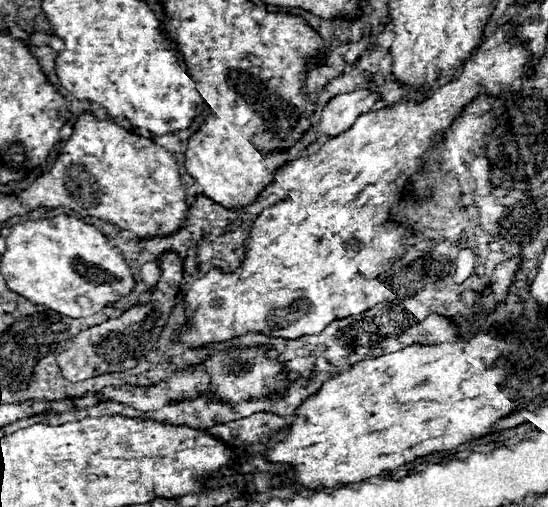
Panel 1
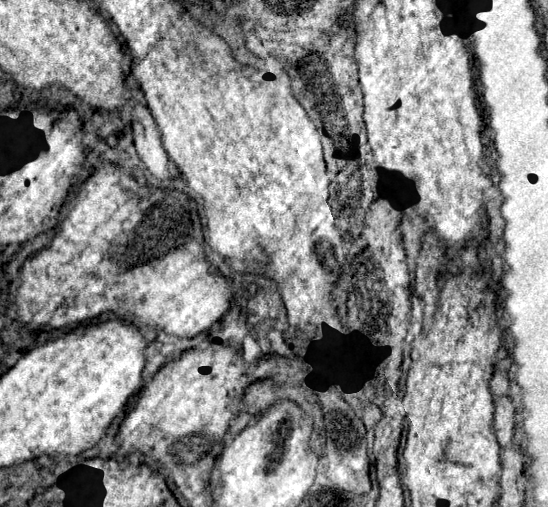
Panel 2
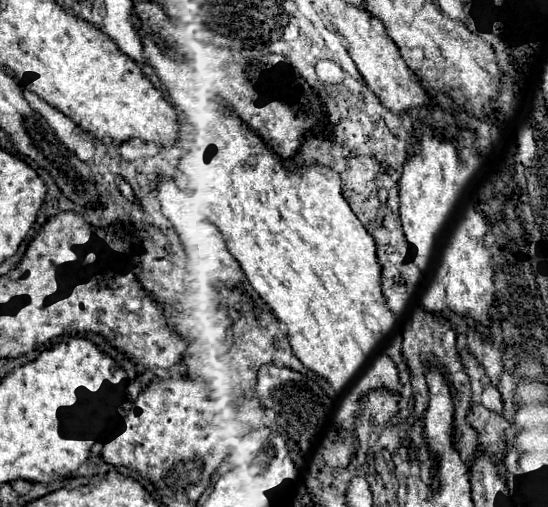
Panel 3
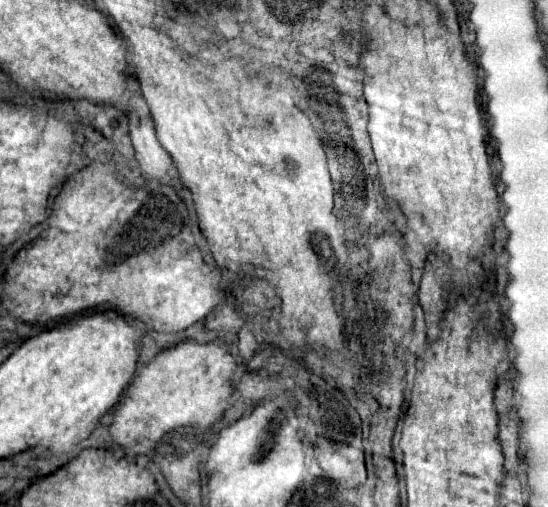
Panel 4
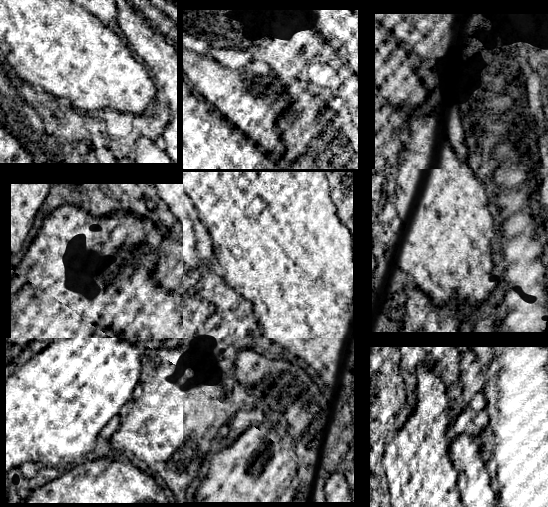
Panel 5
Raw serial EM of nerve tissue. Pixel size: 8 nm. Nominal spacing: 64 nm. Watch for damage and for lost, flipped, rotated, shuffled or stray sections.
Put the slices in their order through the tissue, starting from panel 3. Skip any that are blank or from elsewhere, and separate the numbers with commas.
3, 5, 1, 4, 2

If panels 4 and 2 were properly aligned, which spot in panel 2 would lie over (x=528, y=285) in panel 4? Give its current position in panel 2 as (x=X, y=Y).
(x=523, y=275)

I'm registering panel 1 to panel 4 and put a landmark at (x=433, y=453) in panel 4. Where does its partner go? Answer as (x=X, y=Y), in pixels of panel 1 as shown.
(x=105, y=445)

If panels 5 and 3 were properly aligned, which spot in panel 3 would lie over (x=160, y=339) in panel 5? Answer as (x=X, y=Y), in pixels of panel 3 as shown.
(x=171, y=364)

